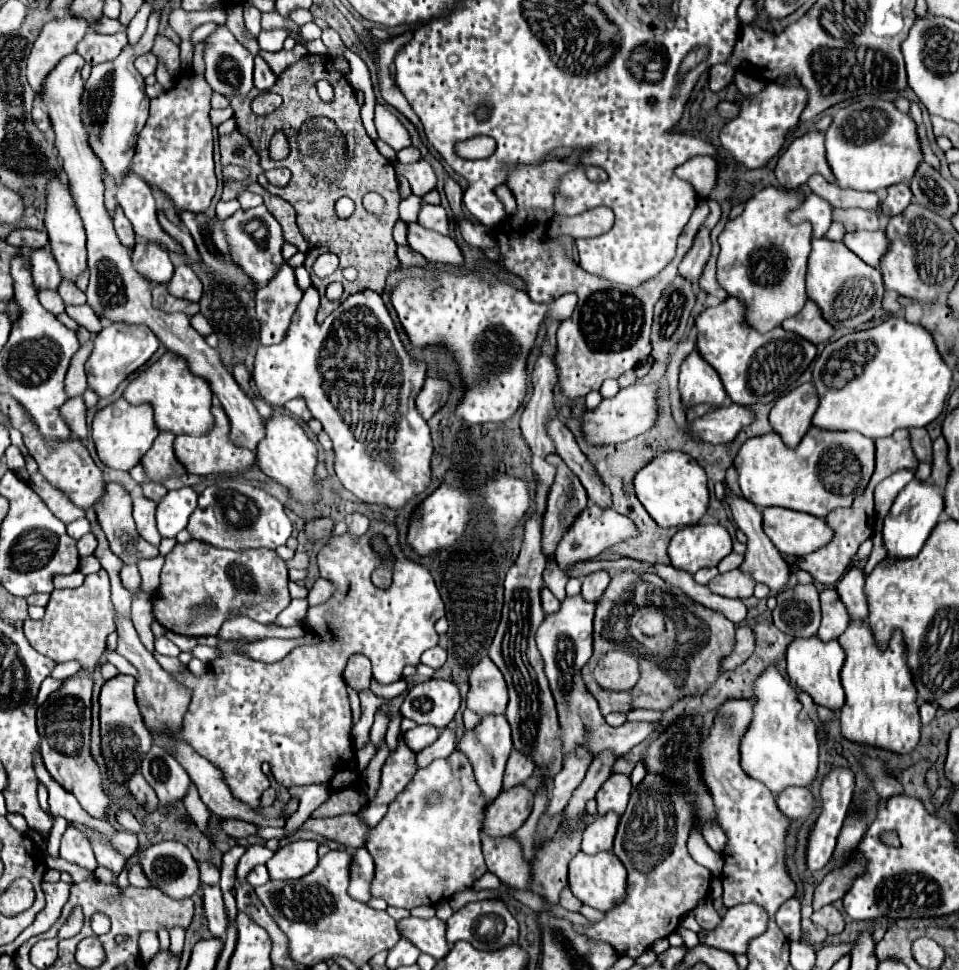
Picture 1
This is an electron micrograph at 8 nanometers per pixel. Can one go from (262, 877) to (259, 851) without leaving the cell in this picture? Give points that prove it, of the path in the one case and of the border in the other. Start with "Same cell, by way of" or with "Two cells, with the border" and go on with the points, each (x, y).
Two cells, with the border (248, 884), (247, 877), (249, 876), (249, 873), (255, 867), (257, 867), (257, 865), (266, 864)

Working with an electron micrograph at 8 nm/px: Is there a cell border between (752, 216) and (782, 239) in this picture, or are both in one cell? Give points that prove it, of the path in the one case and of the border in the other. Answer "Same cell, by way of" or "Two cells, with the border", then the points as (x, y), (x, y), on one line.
Same cell, by way of (777, 231)

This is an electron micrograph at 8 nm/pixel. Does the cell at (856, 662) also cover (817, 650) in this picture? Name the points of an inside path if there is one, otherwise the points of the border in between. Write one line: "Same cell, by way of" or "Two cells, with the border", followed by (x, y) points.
Two cells, with the border (837, 640), (845, 650), (846, 655), (840, 674), (845, 692), (845, 704), (839, 711)

